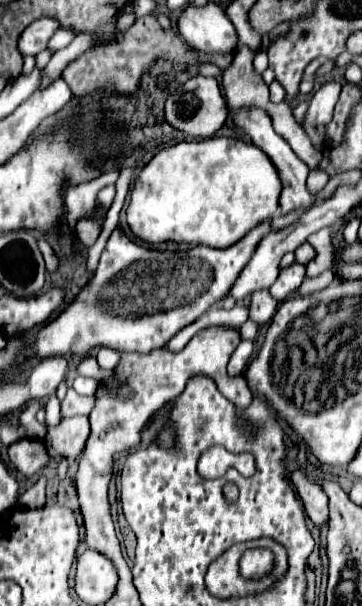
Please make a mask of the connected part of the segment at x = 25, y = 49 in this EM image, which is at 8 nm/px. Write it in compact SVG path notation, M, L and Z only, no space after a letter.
M38 18L34 20L20 36L18 42L18 50L22 56L36 56L38 52L42 52L48 46L48 40L52 38L52 34L60 28L60 22L54 18Z

